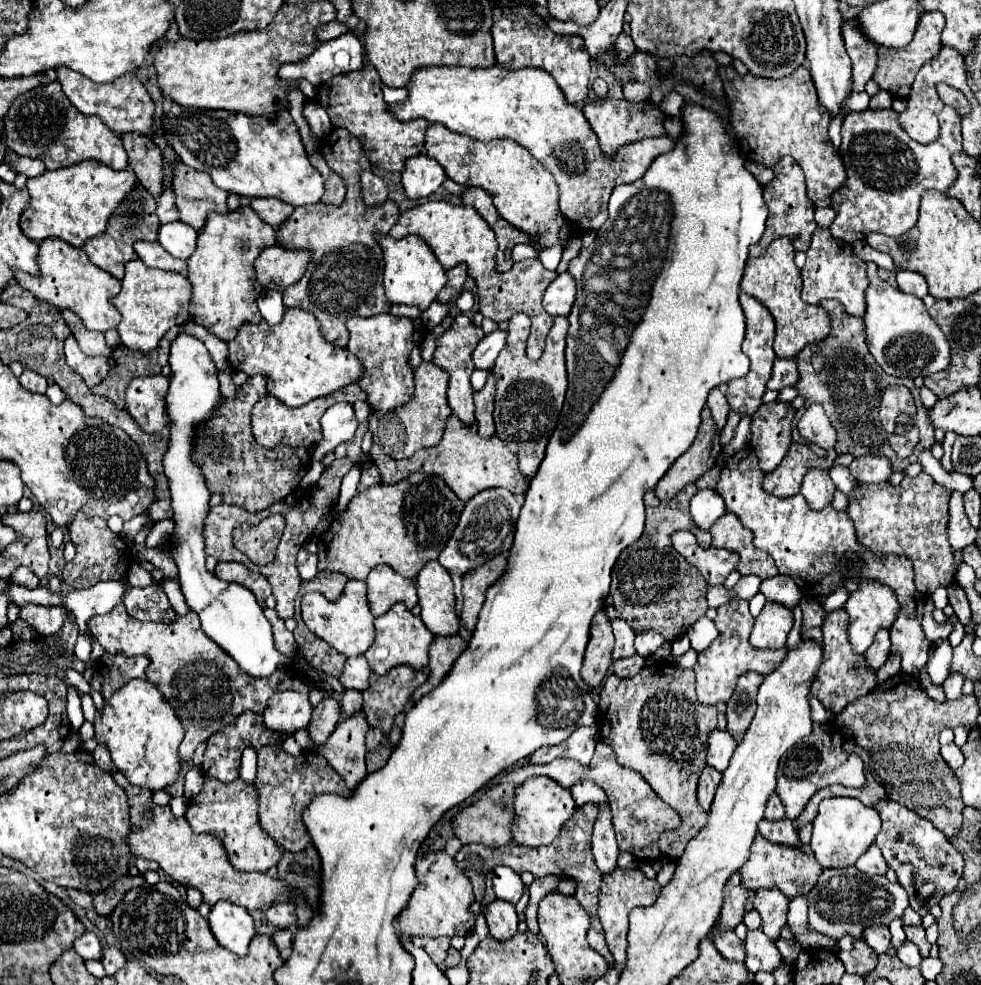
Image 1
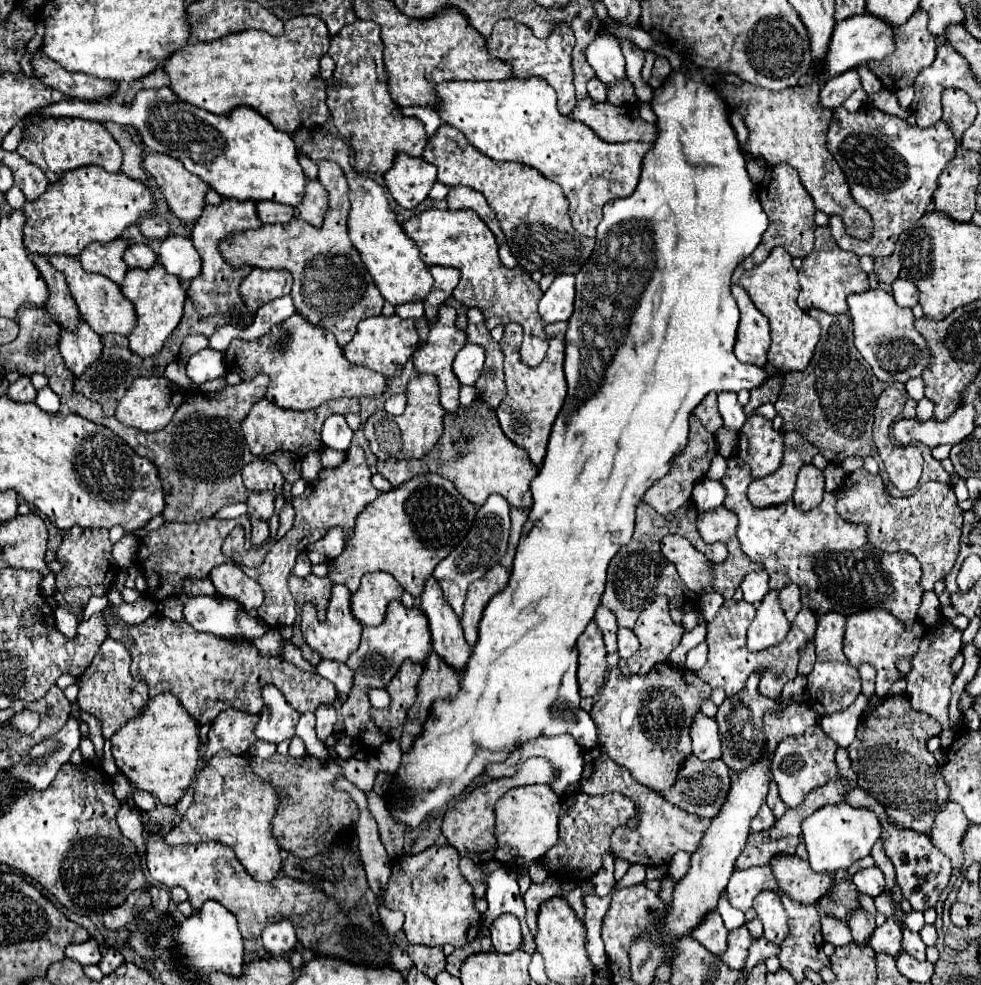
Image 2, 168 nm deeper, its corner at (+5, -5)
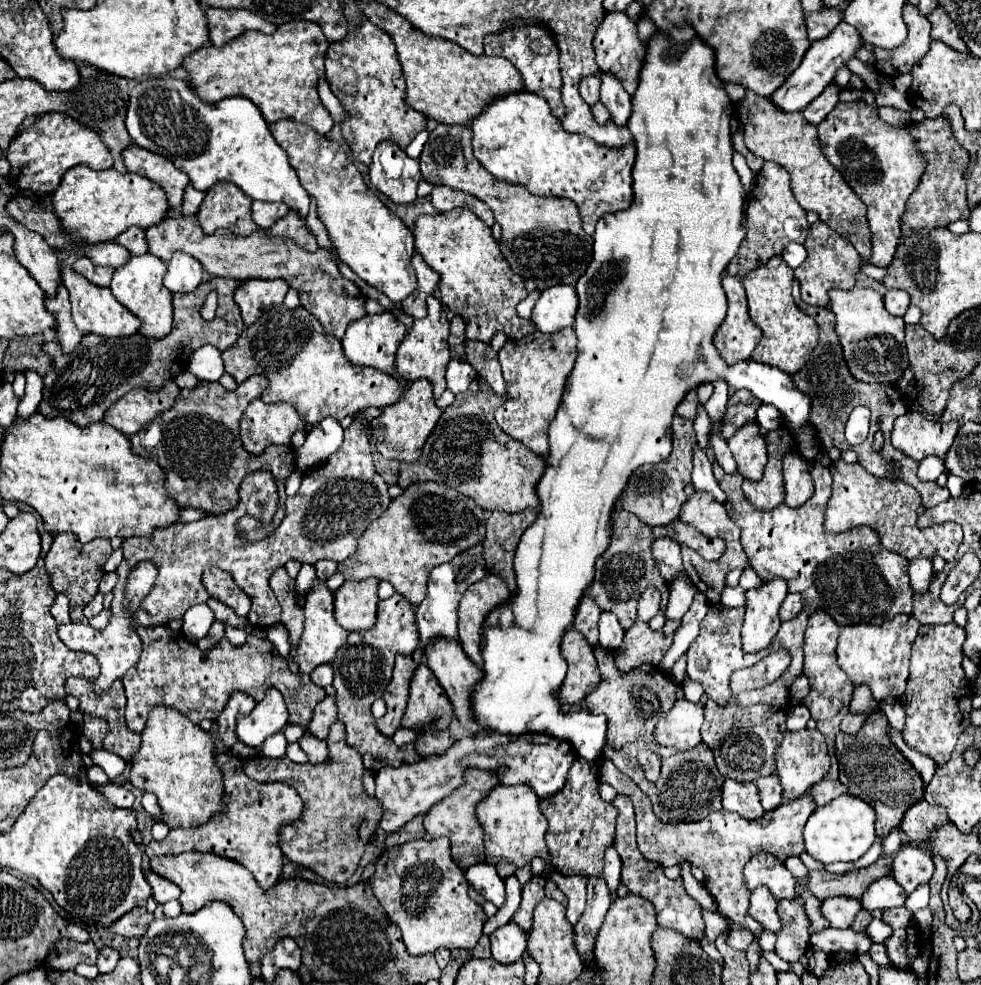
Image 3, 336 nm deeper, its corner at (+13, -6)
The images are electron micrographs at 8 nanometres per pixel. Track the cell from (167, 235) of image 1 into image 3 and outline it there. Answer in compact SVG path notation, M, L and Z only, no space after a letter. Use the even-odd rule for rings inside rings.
M174 252L168 262L168 270L164 276L164 286L170 292L192 292L204 280L204 268L190 254Z

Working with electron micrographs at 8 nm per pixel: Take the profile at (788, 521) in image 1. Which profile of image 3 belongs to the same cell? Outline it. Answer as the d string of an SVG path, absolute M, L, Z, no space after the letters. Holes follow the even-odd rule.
M820 462L810 464L810 474L814 480L814 496L800 508L788 508L786 504L780 504L774 510L754 510L750 502L744 498L740 484L744 478L740 472L734 474L724 474L720 480L720 488L726 492L726 510L728 516L740 526L742 534L742 546L748 556L750 566L756 570L762 582L770 582L774 578L782 578L788 584L788 592L800 592L802 600L812 606L812 608L822 608L826 614L830 614L840 626L850 626L850 624L882 624L886 620L892 620L896 614L912 614L912 590L910 590L910 580L908 580L908 560L884 550L872 528L868 526L858 526L850 528L846 532L826 532L824 528L824 510L826 510L826 500L832 494L832 476L826 466Z

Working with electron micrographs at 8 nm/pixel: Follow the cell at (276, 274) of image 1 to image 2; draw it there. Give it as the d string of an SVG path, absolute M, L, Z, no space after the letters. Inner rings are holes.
M252 269L240 285L240 295L246 309L254 315L264 303L288 295L292 289L292 275L288 271L262 271Z

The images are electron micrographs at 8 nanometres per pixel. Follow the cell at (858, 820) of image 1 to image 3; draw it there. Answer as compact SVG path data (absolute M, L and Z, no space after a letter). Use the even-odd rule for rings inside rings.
M850 794L838 796L830 804L816 808L804 826L806 852L822 864L854 862L874 844L874 840L874 810L864 800L858 800Z

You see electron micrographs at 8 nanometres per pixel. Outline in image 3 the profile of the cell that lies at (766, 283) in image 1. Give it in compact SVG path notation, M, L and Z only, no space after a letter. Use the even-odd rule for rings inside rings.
M772 256L766 264L758 266L754 272L748 272L744 278L750 318L764 334L752 352L752 360L776 366L786 374L798 372L818 342L816 322L802 314L792 300L792 280L792 268L782 260L782 256Z

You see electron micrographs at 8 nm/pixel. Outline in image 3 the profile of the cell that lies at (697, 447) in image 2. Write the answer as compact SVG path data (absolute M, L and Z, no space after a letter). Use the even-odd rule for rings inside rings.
M674 416L672 422L674 430L674 448L668 460L654 464L654 466L642 466L630 476L630 484L626 488L626 496L620 500L620 508L636 514L644 524L648 526L660 526L660 524L670 524L676 520L682 504L686 502L684 496L684 486L690 482L692 474L692 456L694 456L694 444L696 444L696 432L694 424L682 416Z

